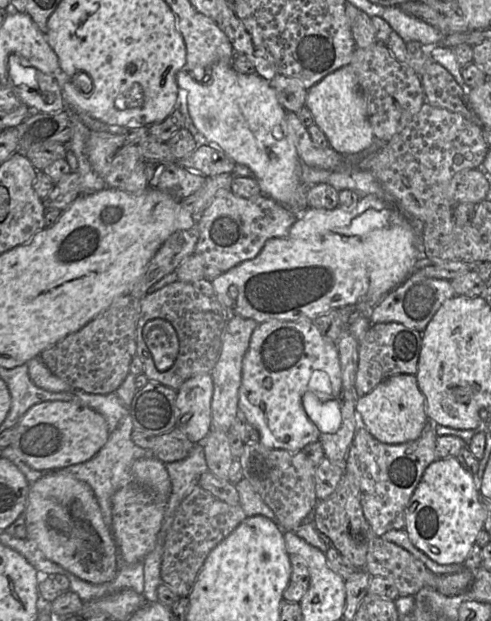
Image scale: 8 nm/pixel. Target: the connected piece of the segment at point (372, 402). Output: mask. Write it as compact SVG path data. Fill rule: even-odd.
M410 374L389 377L371 392L359 397L356 412L369 433L386 444L402 444L419 438L428 421L425 397L418 386L416 375Z

